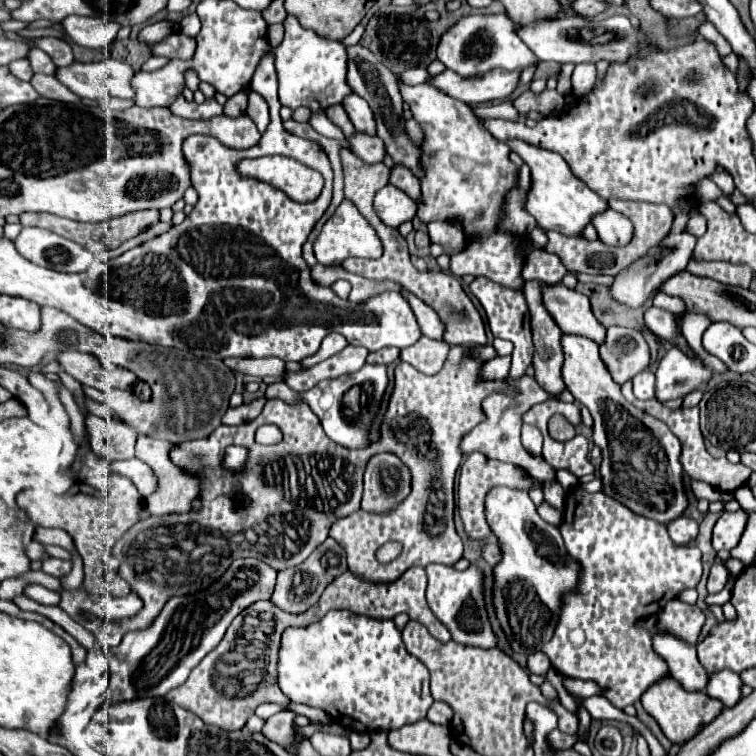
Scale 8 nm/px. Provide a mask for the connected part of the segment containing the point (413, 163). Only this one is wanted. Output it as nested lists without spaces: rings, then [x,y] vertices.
[[[357,44],[357,46],[347,46],[347,56],[349,56],[349,74],[347,74],[347,82],[351,86],[351,90],[355,94],[359,94],[361,98],[365,98],[375,114],[377,120],[377,136],[383,140],[383,144],[387,146],[387,154],[393,158],[393,162],[405,164],[409,166],[415,176],[421,176],[421,170],[417,168],[417,160],[421,156],[419,148],[409,142],[409,138],[405,136],[405,120],[401,118],[403,112],[403,100],[399,94],[399,84],[397,78],[393,76],[391,70],[387,70],[365,46]]]

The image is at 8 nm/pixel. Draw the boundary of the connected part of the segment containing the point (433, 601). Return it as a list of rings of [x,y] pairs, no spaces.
[[[431,564],[427,570],[427,602],[429,608],[435,612],[435,616],[447,626],[451,632],[451,638],[459,644],[467,646],[479,646],[479,648],[493,648],[497,646],[499,638],[491,628],[487,604],[485,604],[485,592],[483,592],[483,570],[471,564],[467,570],[459,572],[451,566],[443,564]]]

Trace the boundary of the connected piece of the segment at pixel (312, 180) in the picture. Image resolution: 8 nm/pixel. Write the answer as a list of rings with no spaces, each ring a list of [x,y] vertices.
[[[285,156],[241,160],[241,174],[273,184],[275,188],[287,192],[289,198],[299,202],[309,202],[317,198],[323,188],[323,178],[319,172]]]

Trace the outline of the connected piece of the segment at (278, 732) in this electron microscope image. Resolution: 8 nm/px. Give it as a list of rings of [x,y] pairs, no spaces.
[[[279,712],[279,714],[271,716],[271,718],[267,718],[261,734],[275,740],[275,742],[279,742],[279,744],[283,744],[285,740],[289,740],[287,734],[289,734],[289,730],[293,726],[295,716],[297,716],[295,712]]]

